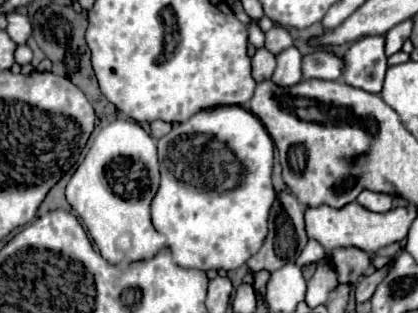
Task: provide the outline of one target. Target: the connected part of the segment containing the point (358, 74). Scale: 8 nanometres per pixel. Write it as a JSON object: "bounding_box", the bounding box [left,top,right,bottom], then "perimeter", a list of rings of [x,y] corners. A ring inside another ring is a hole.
{"bounding_box":[343,35,387,93],"perimeter":[[[367,35],[351,45],[345,53],[345,69],[343,81],[357,89],[379,93],[383,87],[383,77],[387,69],[385,55],[385,37],[383,35]]]}

